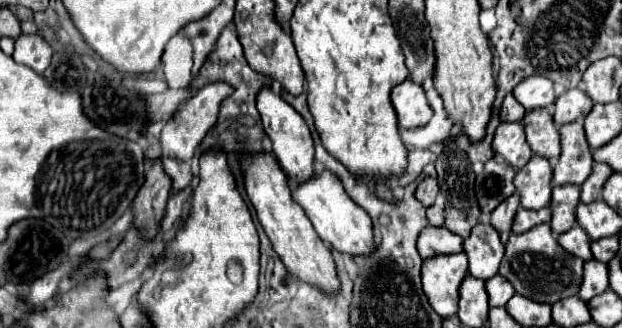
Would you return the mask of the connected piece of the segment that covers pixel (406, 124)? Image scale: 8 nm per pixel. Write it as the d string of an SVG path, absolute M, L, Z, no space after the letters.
M407 78L405 82L393 88L391 102L395 106L401 130L425 126L433 116L433 110L423 86L415 84L411 78Z

